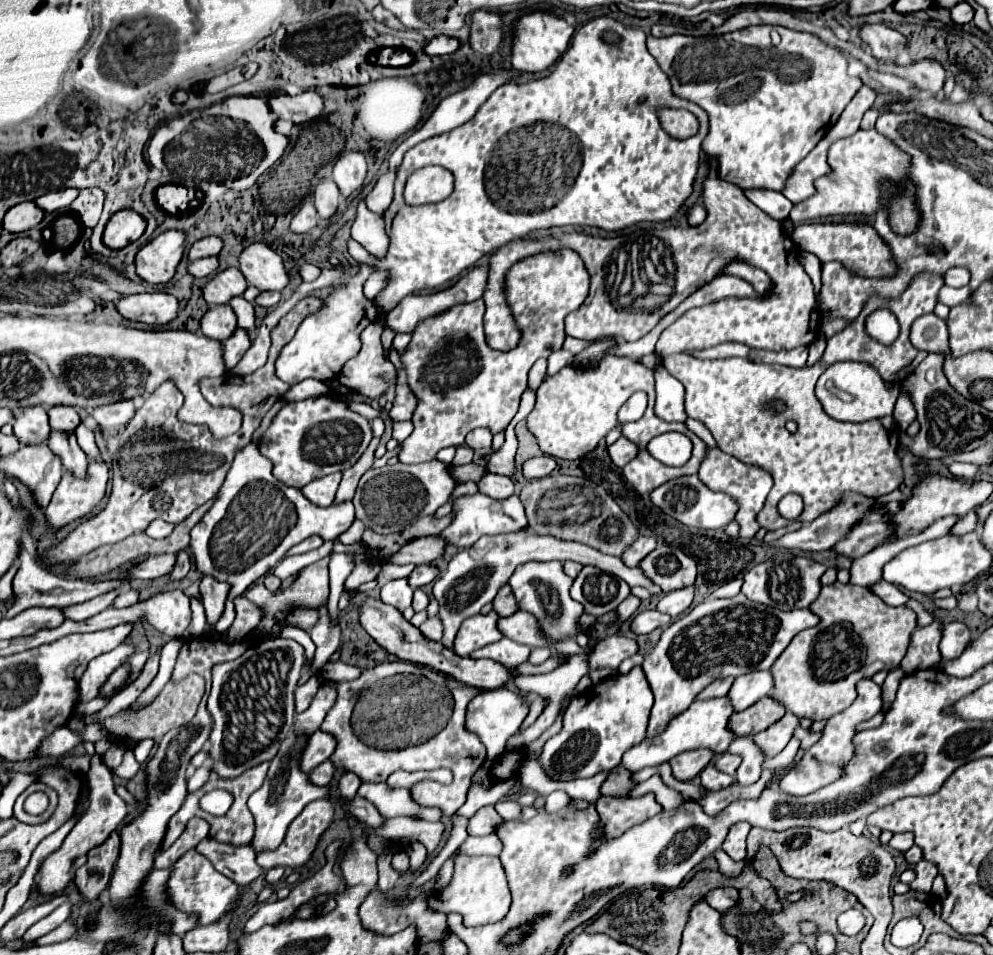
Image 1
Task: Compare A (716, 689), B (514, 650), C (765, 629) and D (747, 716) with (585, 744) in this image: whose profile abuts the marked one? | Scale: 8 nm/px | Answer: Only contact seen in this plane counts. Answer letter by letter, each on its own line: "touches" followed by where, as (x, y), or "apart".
A: apart
B: apart
C: touches (653, 700)
D: apart

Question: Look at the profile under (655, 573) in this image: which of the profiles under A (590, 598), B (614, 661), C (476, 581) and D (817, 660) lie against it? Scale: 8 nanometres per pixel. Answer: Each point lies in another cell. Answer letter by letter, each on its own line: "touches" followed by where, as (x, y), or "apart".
A: apart
B: apart
C: touches (646, 575)
D: apart

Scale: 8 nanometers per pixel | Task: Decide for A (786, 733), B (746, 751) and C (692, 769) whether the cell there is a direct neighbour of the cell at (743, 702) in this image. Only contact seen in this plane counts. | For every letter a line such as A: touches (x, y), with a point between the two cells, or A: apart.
A: apart
B: apart
C: apart

